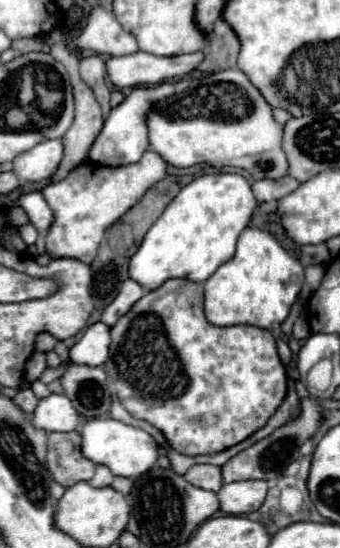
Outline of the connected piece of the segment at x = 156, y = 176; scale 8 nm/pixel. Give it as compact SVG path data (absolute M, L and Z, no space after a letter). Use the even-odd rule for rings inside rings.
M154 150L144 152L142 160L126 166L96 166L88 176L80 170L72 170L66 180L50 184L42 190L46 202L54 212L54 222L46 234L48 254L52 258L66 256L90 264L96 250L104 238L106 228L110 228L118 218L122 218L132 206L136 206L146 190L166 176L166 162Z

